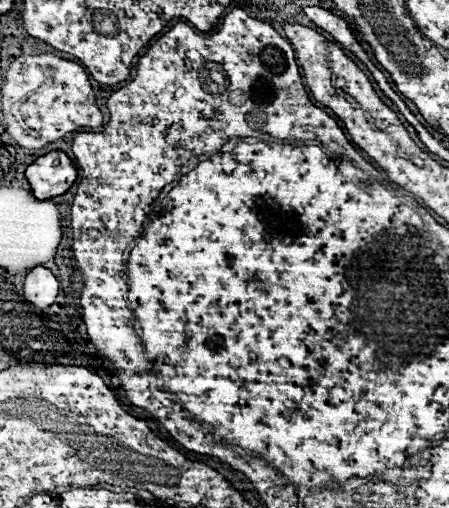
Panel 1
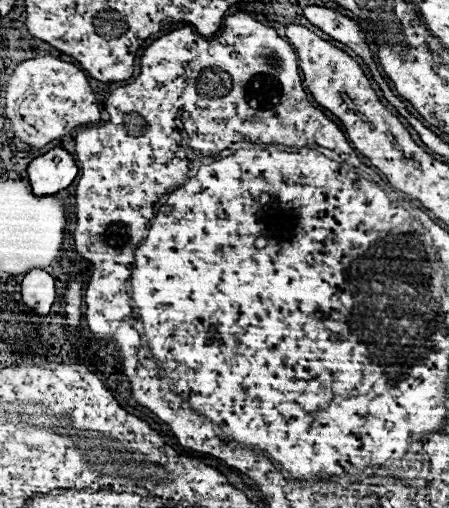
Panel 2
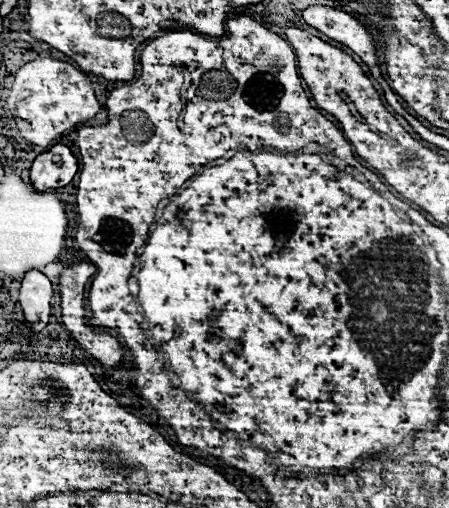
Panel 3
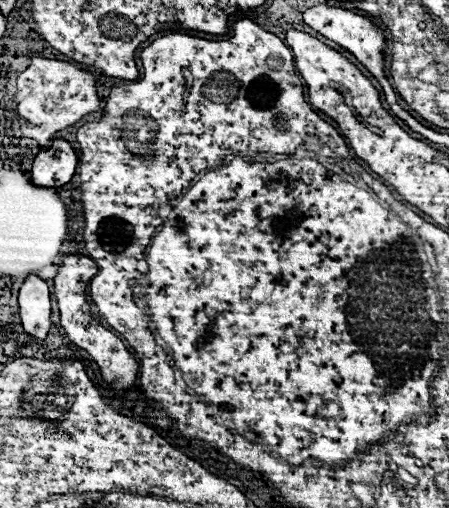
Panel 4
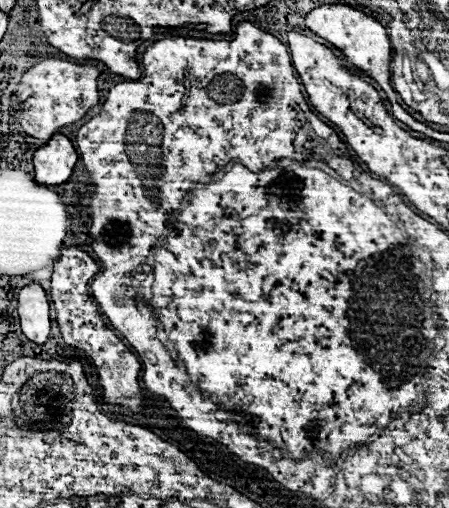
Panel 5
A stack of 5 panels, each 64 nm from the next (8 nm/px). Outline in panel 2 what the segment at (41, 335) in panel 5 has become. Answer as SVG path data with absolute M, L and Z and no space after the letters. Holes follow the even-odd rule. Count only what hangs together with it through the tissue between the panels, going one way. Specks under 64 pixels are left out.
M40 268L30 270L22 280L22 302L38 316L46 316L56 298L54 278Z

